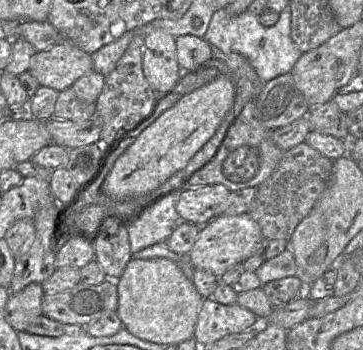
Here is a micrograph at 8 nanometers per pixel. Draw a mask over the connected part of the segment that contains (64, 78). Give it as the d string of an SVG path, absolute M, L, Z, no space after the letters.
M68 40L37 52L29 70L40 86L58 92L70 88L79 78L94 69L91 55Z

